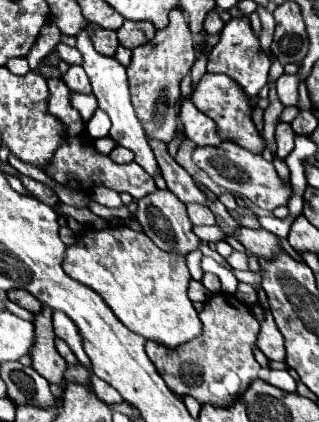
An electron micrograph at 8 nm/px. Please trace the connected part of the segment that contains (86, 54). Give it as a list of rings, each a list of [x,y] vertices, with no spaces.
[[[82,27],[82,31],[78,31],[76,35],[76,49],[82,53],[82,67],[90,79],[90,85],[92,85],[92,93],[96,95],[98,99],[98,107],[106,111],[106,115],[110,117],[112,121],[112,129],[110,129],[110,137],[118,141],[118,145],[122,147],[128,147],[130,151],[134,151],[136,155],[136,163],[140,167],[144,167],[146,173],[150,175],[156,175],[160,169],[158,169],[158,163],[154,159],[154,153],[152,149],[148,149],[148,139],[144,137],[144,131],[142,131],[142,125],[138,121],[138,117],[134,115],[134,109],[130,105],[130,93],[128,93],[128,79],[126,79],[126,69],[122,63],[118,63],[114,57],[104,57],[100,53],[96,53],[90,37],[88,37],[88,31],[86,27]]]

